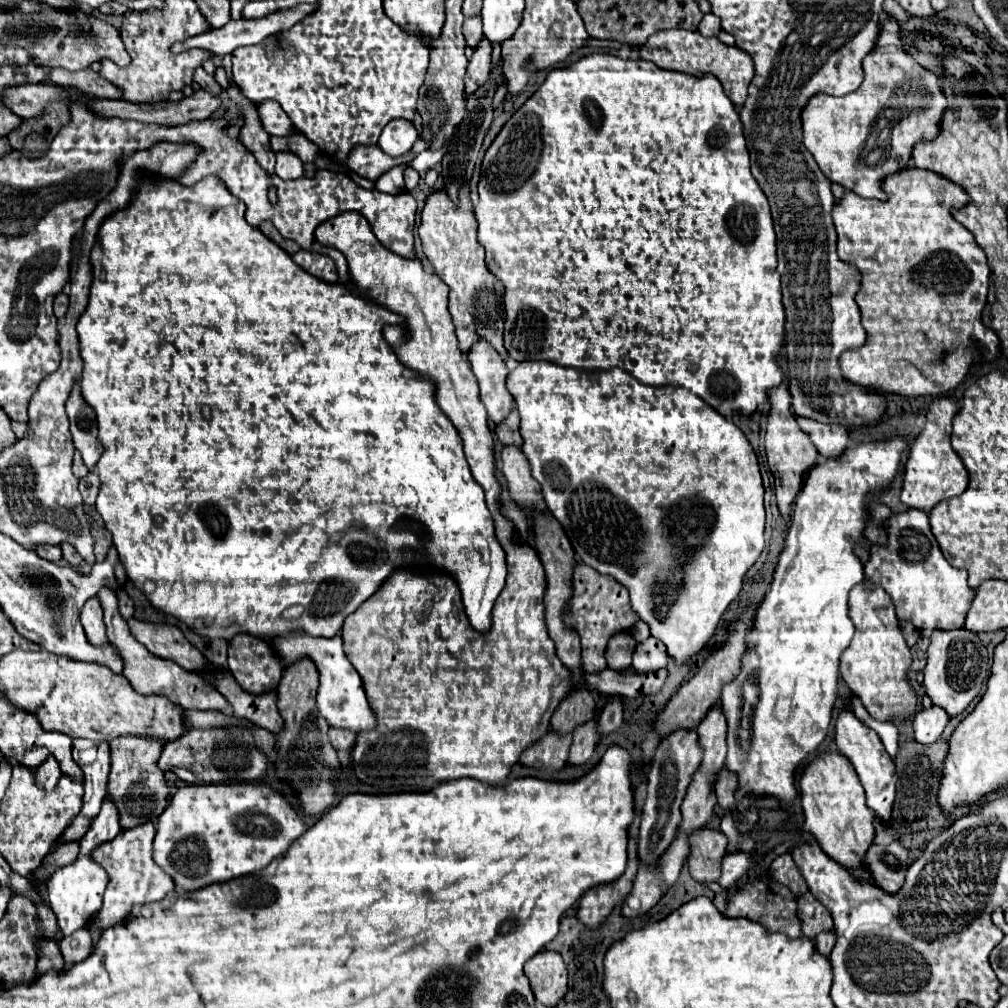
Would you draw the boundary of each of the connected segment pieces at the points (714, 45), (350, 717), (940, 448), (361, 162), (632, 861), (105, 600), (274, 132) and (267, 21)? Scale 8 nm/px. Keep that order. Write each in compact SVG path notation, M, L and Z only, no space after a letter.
M688 30L656 32L648 38L648 42L644 46L640 46L638 54L640 54L640 58L650 60L664 70L680 70L680 72L688 72L688 74L702 74L702 72L714 74L722 82L726 96L734 104L744 104L748 84L752 82L752 76L754 76L754 64L746 52L742 52L736 46L722 44L718 38L704 38L702 34L688 32Z
M292 632L290 636L280 636L272 640L276 652L282 658L284 666L292 664L294 660L298 660L300 656L310 656L320 672L320 688L318 688L318 696L316 696L316 706L322 718L326 718L326 722L334 728L340 730L350 730L354 734L360 732L370 732L372 728L376 728L376 712L372 712L372 706L368 704L368 696L364 692L364 684L360 674L356 672L356 668L350 664L350 660L346 658L344 650L342 650L342 638L334 636L334 638L314 638L308 636L304 632Z
M940 398L930 406L926 414L926 426L910 448L910 458L906 462L906 472L904 472L904 486L900 498L908 508L930 512L938 502L958 496L968 488L968 472L950 446L952 418L956 410L958 406L954 400Z
M360 146L360 148L352 148L346 166L356 172L358 176L364 176L368 180L376 180L380 174L384 174L386 170L398 166L398 164L408 164L416 154L404 154L400 158L392 158L388 154L384 154L378 146Z
M630 836L630 844L628 844L628 868L626 872L620 876L620 880L600 886L600 888L592 888L588 890L576 910L576 918L586 926L586 928L598 928L608 914L612 912L612 908L618 902L624 902L626 896L632 892L632 884L634 884L634 876L638 872L638 854L636 854L636 840Z
M104 588L96 594L96 598L100 600L100 604L104 608L104 622L108 628L108 640L118 650L118 654L124 662L122 674L128 678L128 682L132 684L132 688L136 692L140 692L144 696L148 696L148 694L164 696L170 702L174 702L182 708L188 708L188 710L226 710L230 706L228 700L224 700L224 696L216 688L216 678L226 674L226 670L222 666L210 664L206 670L188 672L186 668L180 668L180 664L176 664L172 660L164 660L164 658L154 656L152 652L148 652L148 648L144 648L144 644L140 644L132 638L126 620L118 612L116 592L112 588Z
M274 100L260 102L258 104L258 114L260 114L264 130L270 136L286 136L292 128L292 122L288 120L288 114Z
M296 4L296 8L288 8L288 12L272 12L272 16L262 16L260 20L230 20L226 26L222 28L212 28L210 32L204 32L200 36L194 36L190 40L186 40L184 44L174 44L174 52L184 52L188 48L204 48L214 52L216 56L226 56L230 52L234 52L240 46L250 46L250 44L260 44L264 42L268 36L284 30L284 28L292 28L292 24L300 22L304 16L308 16L308 12L316 10L316 4Z

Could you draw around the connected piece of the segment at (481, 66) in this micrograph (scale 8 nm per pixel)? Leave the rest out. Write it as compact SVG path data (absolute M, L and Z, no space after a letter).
M482 38L480 44L476 46L470 62L468 62L466 94L476 92L476 88L480 88L486 82L490 66L492 66L492 44L488 38Z

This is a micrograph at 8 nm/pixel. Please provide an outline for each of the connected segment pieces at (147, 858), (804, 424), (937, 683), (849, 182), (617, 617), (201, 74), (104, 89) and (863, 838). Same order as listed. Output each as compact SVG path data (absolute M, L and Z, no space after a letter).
M154 822L138 824L136 828L122 830L114 840L100 844L92 850L92 860L96 860L106 872L108 872L108 886L104 892L104 902L100 912L88 920L86 930L98 930L104 932L104 928L110 928L112 924L124 924L128 920L128 912L136 902L152 902L162 900L166 894L174 890L172 878L162 872L154 860L152 860L152 840L154 840Z
M796 416L800 428L810 436L812 444L826 458L838 458L848 446L848 430L842 424L824 424L818 420L808 420L806 416Z
M934 630L928 646L928 664L924 668L924 688L932 704L944 708L948 716L958 716L978 696L988 676L988 652L972 630Z
M894 18L884 20L874 49L864 58L864 82L858 90L842 98L820 92L808 100L804 112L800 114L804 146L810 150L824 176L830 182L838 182L864 198L884 200L880 180L910 164L910 152L918 140L932 140L938 134L940 116L946 108L946 98L940 90L940 78L904 54L898 30L900 28Z
M578 562L574 570L574 596L570 602L570 612L566 614L566 624L576 628L582 640L582 668L584 672L600 672L606 668L604 650L606 642L612 634L630 630L638 620L638 614L632 610L628 600L628 590L612 580L612 576L596 574L594 568L588 568L588 564Z
M198 68L198 70L196 70L196 74L194 74L194 82L198 82L198 84L200 84L204 90L208 90L208 92L224 92L222 86L220 86L210 74L204 72L204 68Z
M54 68L54 70L50 70L48 82L60 84L66 88L76 88L76 90L80 90L80 94L88 94L94 98L120 98L120 92L116 90L116 86L108 84L104 78L100 78L90 68L80 70L80 72Z
M820 752L812 758L800 776L800 798L804 808L804 828L812 832L820 842L820 848L828 852L828 856L848 868L854 878L862 882L870 882L868 872L862 868L862 856L872 844L874 824L872 810L866 806L864 788L852 768L850 760L842 752Z

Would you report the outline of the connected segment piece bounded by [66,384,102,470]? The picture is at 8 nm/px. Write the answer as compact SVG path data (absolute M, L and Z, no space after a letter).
M78 384L74 386L66 402L66 414L70 420L70 434L72 434L74 446L82 454L88 470L94 470L98 458L102 456L102 444L98 442L94 410L84 402Z

